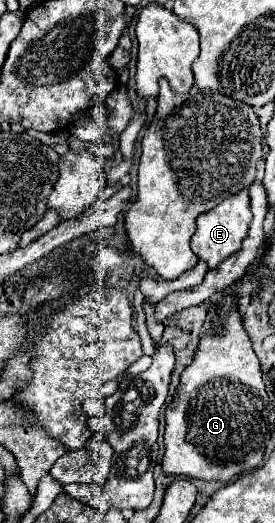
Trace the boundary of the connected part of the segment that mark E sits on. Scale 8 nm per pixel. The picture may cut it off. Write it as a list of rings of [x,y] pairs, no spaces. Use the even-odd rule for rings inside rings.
[[[239,191],[235,197],[227,197],[223,203],[219,203],[211,211],[197,217],[197,231],[191,237],[193,253],[199,259],[203,259],[209,265],[209,269],[215,269],[219,263],[223,263],[225,259],[229,259],[241,249],[243,239],[249,233],[251,219],[253,219],[253,213],[251,213],[247,191]]]

